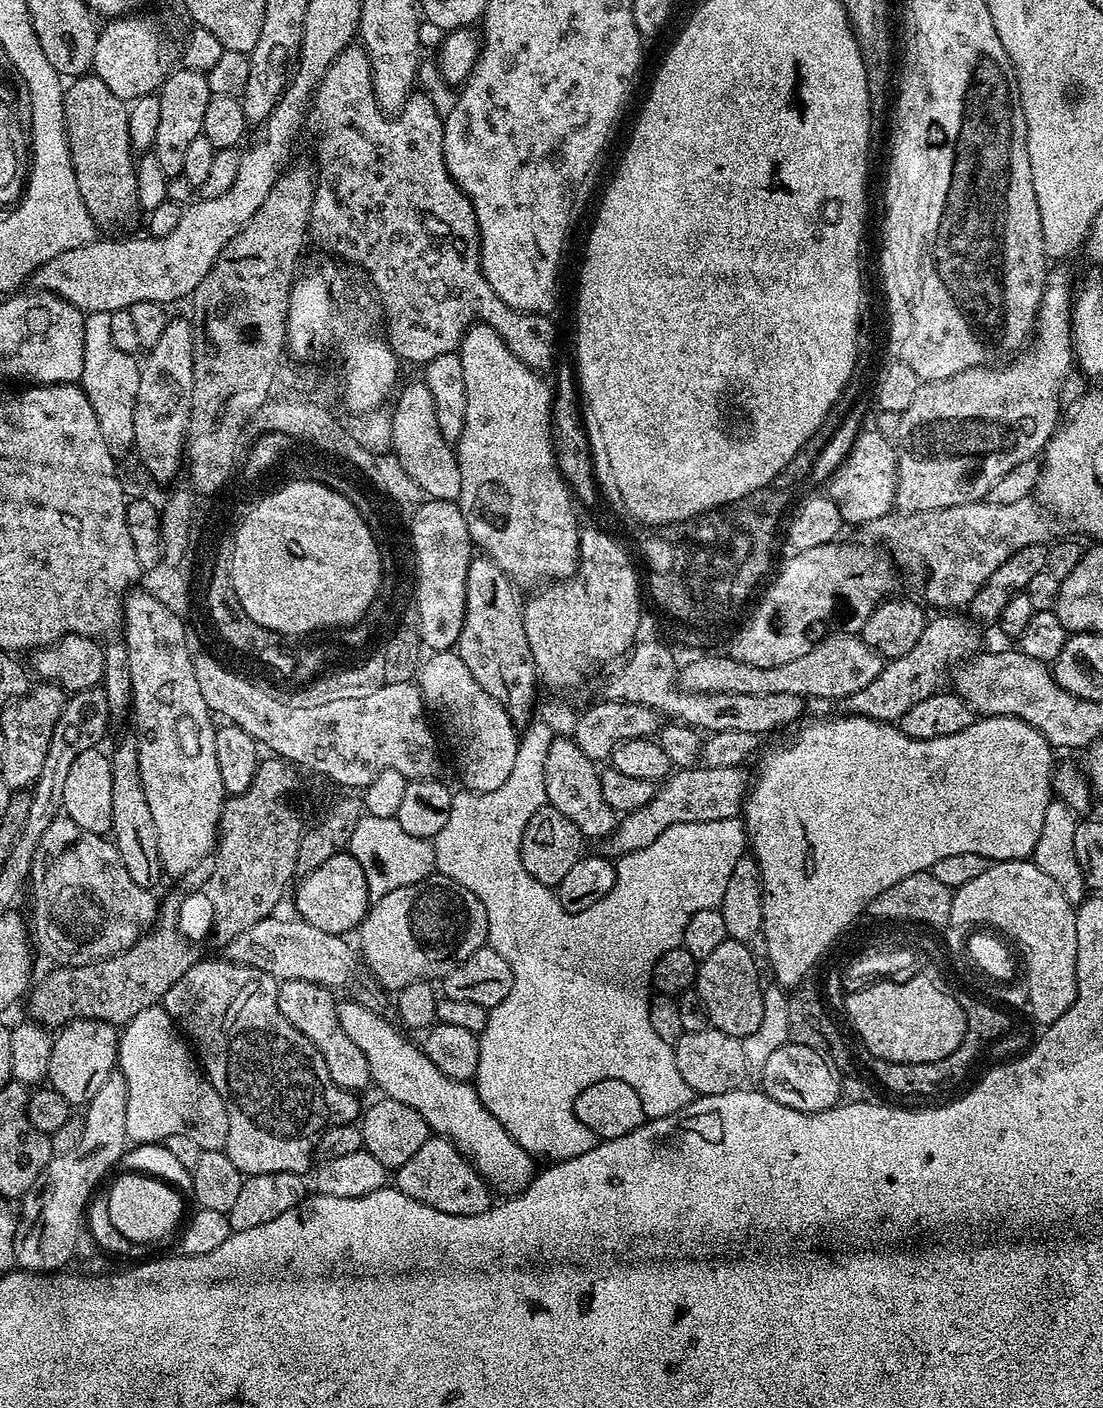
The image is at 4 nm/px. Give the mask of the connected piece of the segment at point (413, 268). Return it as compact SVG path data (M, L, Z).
M349 46L342 50L342 54L338 54L338 58L330 66L330 70L326 70L322 82L316 88L316 94L312 98L306 120L310 128L312 124L313 130L317 132L314 168L318 173L318 179L312 203L311 239L316 239L333 257L339 258L349 265L357 264L372 279L371 287L382 305L383 319L384 316L388 319L386 339L396 356L407 363L409 360L410 363L417 364L417 366L426 365L434 358L438 358L438 354L457 351L465 332L473 324L482 323L490 325L500 335L502 342L506 342L506 346L510 346L510 350L515 356L522 362L526 362L526 366L537 370L545 370L544 368L548 367L551 369L554 364L552 359L556 356L556 328L548 321L549 317L538 312L519 312L508 306L494 292L494 286L490 286L490 282L486 280L484 272L480 269L480 227L476 221L476 211L472 205L472 199L452 181L452 176L448 172L444 161L444 116L436 108L436 103L432 101L431 95L413 94L395 115L385 112L374 94L372 63L367 51L360 46Z

